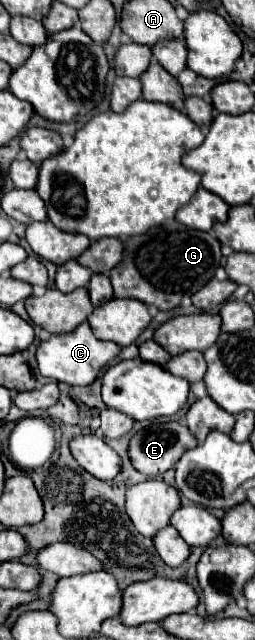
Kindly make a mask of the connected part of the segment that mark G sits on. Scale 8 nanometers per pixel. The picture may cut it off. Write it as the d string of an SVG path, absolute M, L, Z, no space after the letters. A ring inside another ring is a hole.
M177 220L151 228L149 232L125 240L125 256L109 278L115 298L135 298L153 304L157 310L173 310L185 296L201 290L221 266L221 242L209 232L193 230Z

